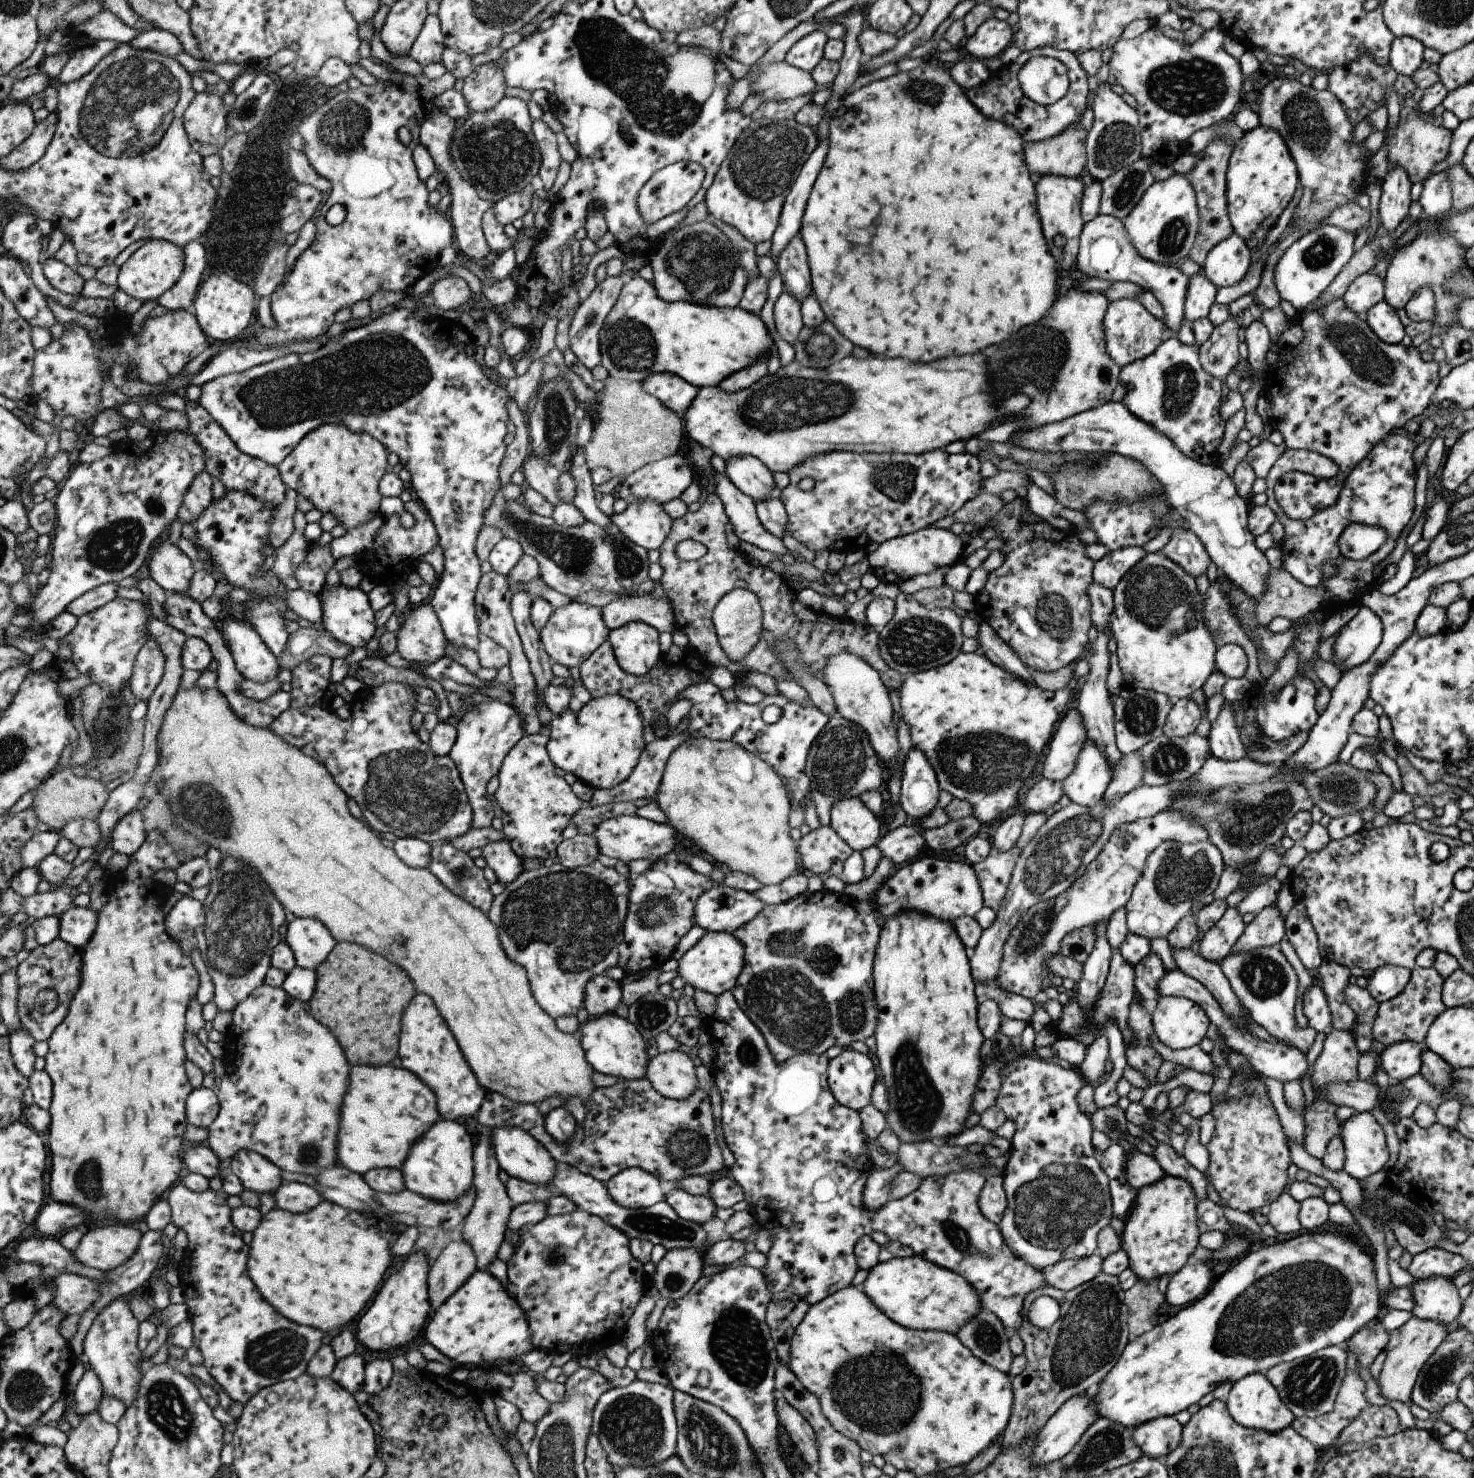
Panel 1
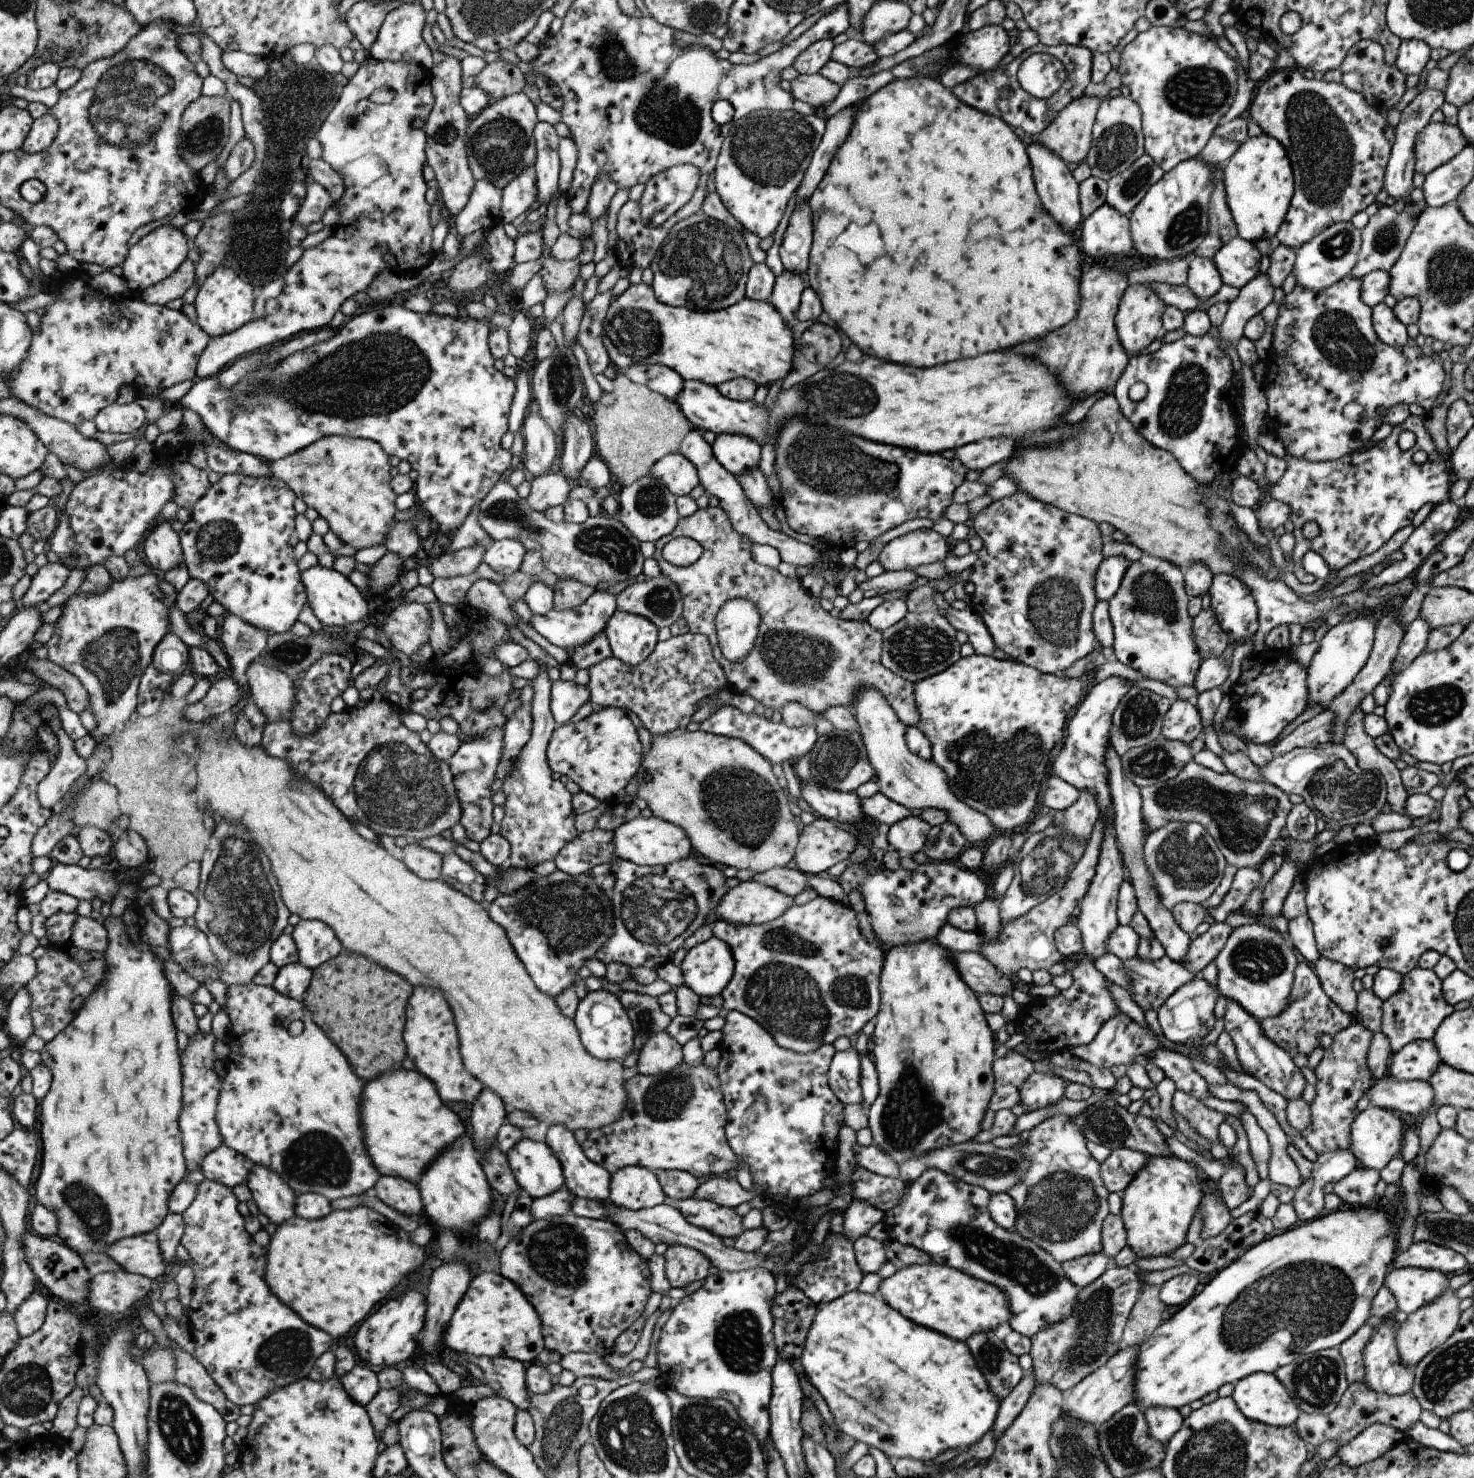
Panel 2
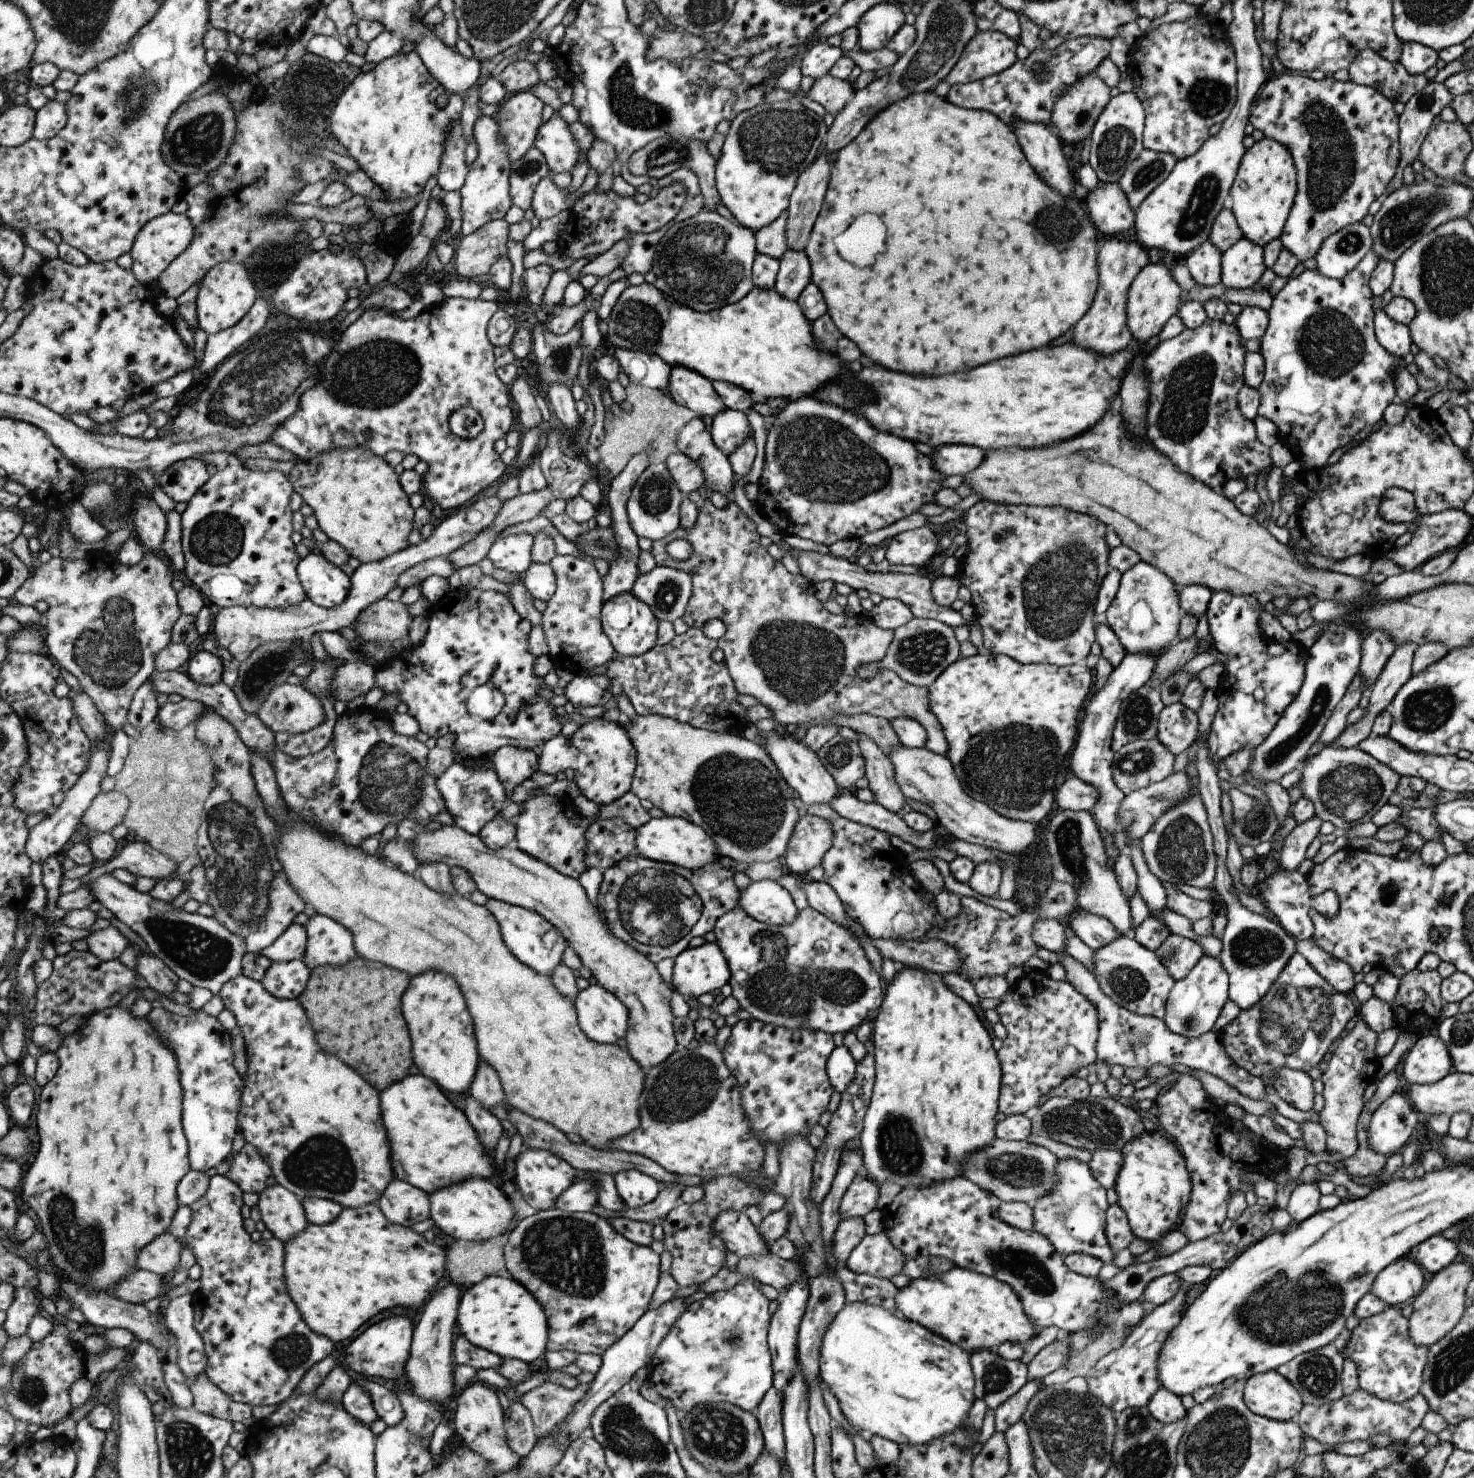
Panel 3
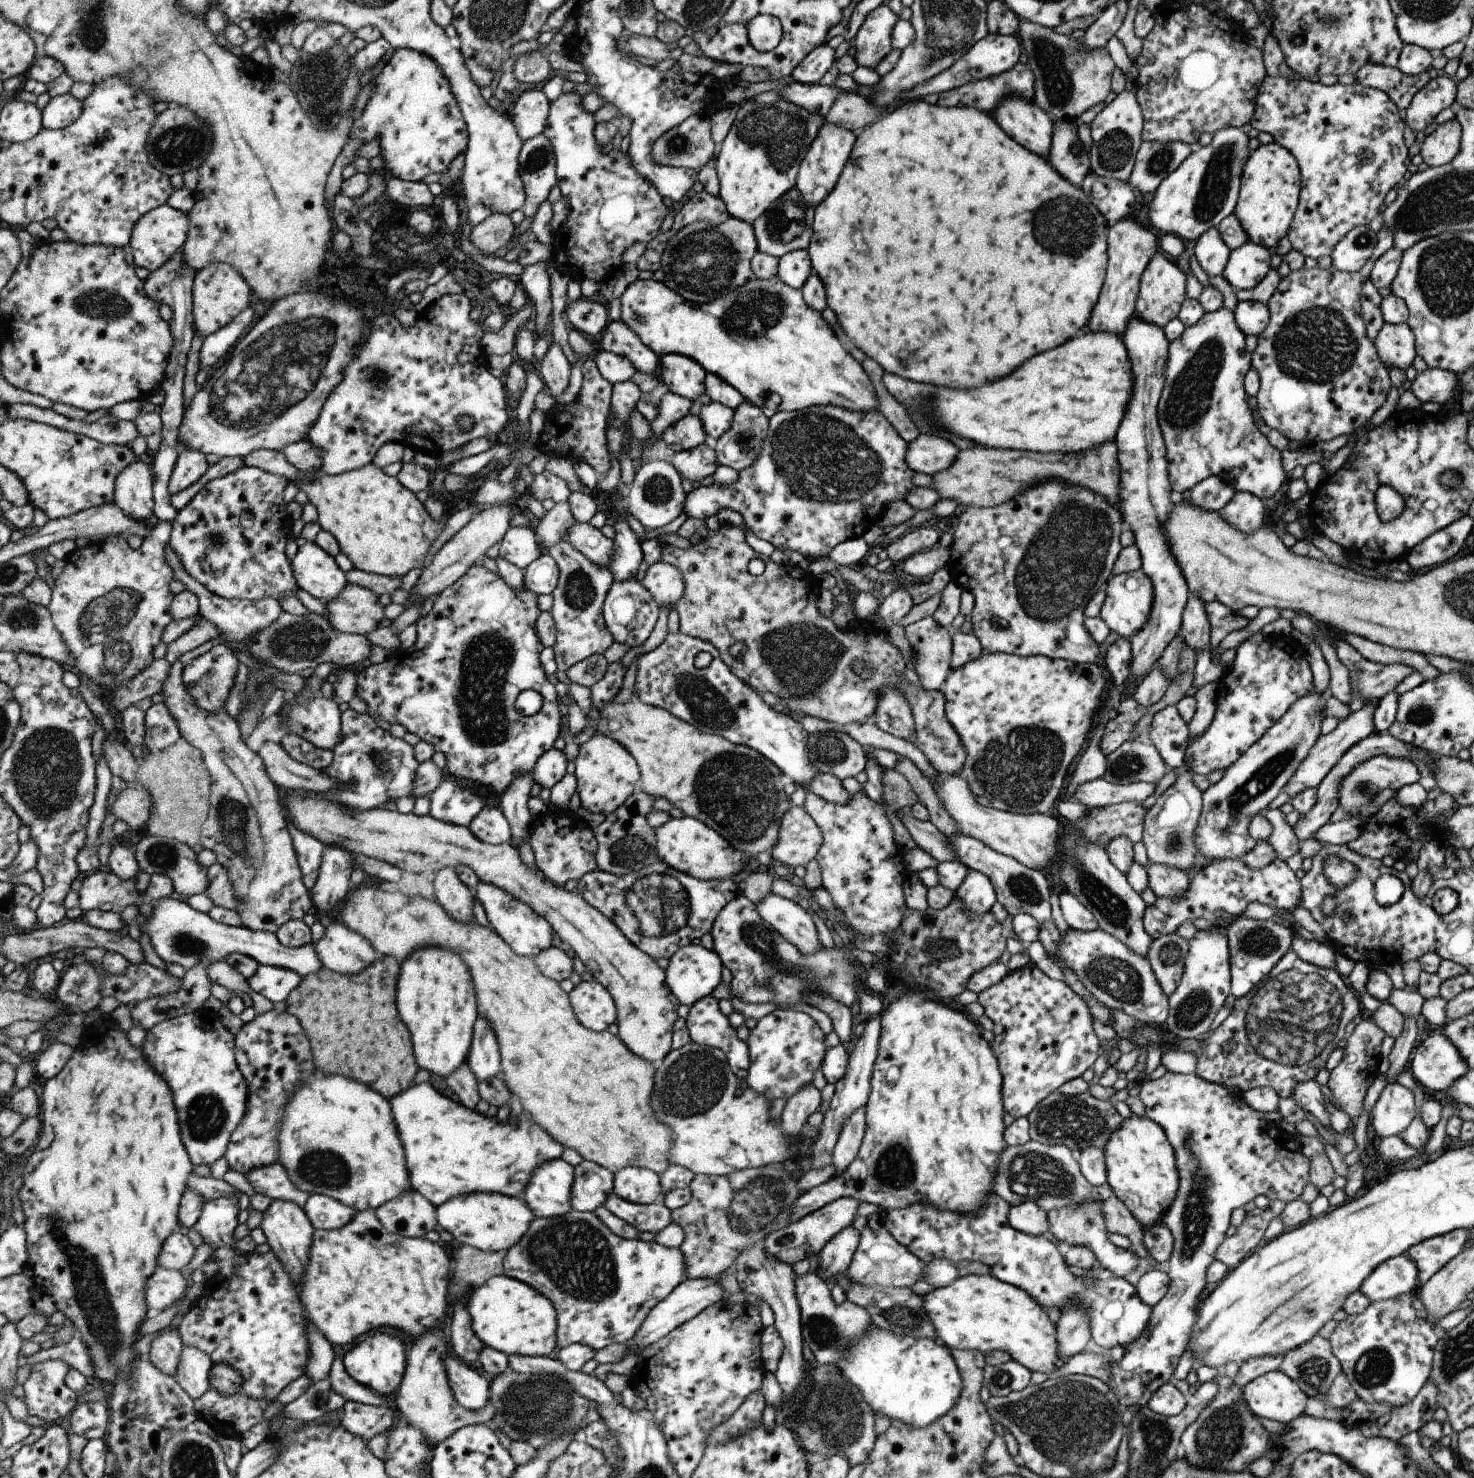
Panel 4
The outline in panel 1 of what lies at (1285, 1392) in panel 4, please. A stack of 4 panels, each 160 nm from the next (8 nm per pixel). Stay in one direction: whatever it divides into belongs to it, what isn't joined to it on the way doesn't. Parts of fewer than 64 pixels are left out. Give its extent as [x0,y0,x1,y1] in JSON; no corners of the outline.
[1223,1373,1293,1433]

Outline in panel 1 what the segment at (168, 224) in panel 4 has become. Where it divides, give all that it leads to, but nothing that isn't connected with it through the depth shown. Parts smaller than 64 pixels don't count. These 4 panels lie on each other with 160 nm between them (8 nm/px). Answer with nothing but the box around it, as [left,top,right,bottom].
[118,239,186,301]

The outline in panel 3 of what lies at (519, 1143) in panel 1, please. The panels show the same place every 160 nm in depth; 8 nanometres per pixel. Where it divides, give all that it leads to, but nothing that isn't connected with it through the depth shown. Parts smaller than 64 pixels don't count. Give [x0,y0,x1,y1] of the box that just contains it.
[515,1148,577,1211]

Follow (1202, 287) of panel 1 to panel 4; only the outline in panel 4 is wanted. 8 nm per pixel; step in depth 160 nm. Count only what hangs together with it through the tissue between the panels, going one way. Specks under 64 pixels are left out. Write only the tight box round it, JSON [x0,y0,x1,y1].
[1193,227,1229,276]

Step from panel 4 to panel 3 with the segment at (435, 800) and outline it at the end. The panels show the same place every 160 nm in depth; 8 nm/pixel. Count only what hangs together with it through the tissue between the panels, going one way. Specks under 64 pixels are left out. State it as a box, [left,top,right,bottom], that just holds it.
[437,760,507,836]

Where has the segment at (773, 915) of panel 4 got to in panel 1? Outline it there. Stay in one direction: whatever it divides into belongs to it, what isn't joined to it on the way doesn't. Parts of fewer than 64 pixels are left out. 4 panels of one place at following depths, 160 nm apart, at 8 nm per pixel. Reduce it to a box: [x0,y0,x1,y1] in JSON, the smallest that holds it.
[694,885,764,934]

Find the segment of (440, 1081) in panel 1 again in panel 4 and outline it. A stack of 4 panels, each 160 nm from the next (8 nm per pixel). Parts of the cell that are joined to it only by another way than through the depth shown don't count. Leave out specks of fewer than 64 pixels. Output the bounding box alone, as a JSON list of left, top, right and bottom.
[398,946,477,1079]

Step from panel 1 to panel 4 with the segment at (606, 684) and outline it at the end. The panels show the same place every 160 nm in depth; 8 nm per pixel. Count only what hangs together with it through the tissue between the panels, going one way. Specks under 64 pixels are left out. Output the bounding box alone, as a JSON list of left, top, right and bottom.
[633,632,818,786]

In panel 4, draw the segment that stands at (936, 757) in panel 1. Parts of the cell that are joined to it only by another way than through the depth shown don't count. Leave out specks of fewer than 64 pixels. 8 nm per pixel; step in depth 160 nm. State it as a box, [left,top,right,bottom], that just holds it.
[939,653,1108,815]

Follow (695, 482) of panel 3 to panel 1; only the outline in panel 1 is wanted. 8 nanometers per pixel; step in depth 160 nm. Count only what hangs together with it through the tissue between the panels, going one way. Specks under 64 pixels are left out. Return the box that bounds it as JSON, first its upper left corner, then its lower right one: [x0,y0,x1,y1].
[614,454,696,505]

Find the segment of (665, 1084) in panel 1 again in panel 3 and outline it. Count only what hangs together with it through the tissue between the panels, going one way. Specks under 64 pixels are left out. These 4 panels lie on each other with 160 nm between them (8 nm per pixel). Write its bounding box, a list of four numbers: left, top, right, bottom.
[412,824,676,1068]

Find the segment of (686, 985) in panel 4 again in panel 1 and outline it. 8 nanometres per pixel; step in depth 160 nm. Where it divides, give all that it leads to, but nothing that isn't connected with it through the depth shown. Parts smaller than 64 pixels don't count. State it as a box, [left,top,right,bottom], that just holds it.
[677,931,743,996]

